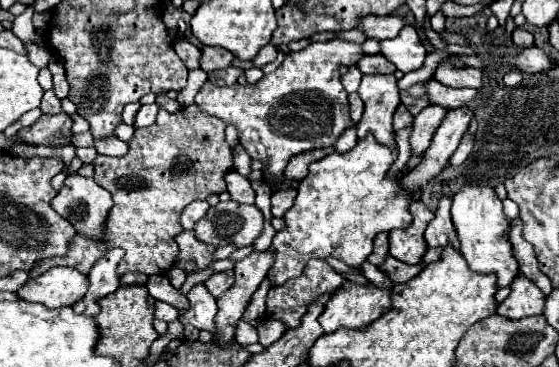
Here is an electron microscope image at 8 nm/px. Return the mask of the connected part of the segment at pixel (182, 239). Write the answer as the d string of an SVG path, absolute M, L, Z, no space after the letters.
M182 231L180 235L176 235L176 243L180 247L180 255L178 255L176 265L188 273L198 269L198 259L212 259L214 247L210 249L210 245L198 241L192 231Z

